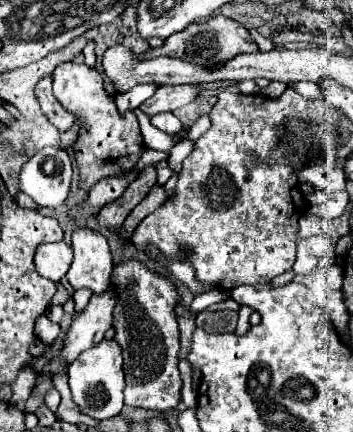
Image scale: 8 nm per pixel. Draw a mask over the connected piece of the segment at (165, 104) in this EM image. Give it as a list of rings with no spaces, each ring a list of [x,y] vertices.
[[[191,84],[191,86],[159,86],[157,92],[147,98],[139,108],[153,116],[153,114],[159,114],[159,112],[173,112],[185,104],[189,104],[195,94],[199,94],[199,90]]]

